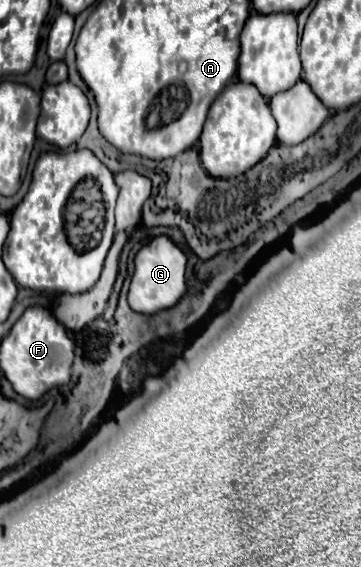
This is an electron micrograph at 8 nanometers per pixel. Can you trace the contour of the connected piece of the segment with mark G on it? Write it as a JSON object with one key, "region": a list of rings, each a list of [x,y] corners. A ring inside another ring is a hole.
{"region":[[[164,235],[154,237],[148,245],[144,245],[136,253],[134,263],[136,263],[136,271],[130,283],[130,291],[128,291],[128,303],[132,311],[152,315],[156,311],[170,309],[180,301],[180,297],[186,291],[186,277],[184,277],[186,255],[168,237]]]}

